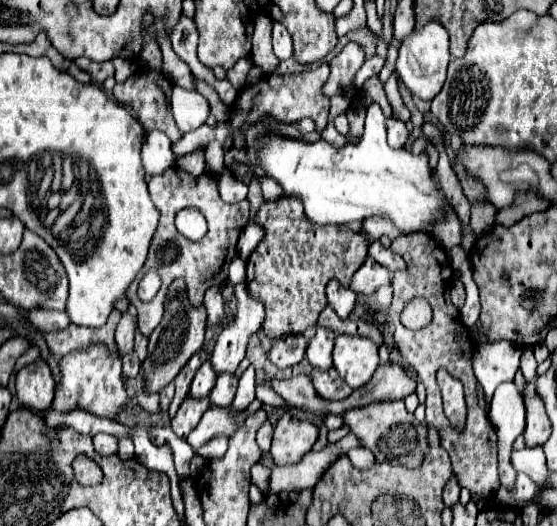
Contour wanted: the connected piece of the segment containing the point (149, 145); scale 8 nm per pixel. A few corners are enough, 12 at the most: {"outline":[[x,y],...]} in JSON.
{"outline":[[148,132],[142,165],[148,175],[162,175],[176,161],[169,138]]}

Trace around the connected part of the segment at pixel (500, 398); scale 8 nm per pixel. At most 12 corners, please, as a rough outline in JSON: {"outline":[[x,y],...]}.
{"outline":[[512,381],[490,401],[500,485],[514,491],[512,443],[524,431],[524,401]]}

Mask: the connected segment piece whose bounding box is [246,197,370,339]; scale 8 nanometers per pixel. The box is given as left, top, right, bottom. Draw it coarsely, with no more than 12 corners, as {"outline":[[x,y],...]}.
{"outline":[[266,201],[246,289],[264,333],[304,333],[324,289],[350,285],[366,235]]}

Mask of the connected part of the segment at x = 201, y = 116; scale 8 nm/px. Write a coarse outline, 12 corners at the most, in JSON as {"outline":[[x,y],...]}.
{"outline":[[172,87],[172,113],[182,133],[206,123],[208,101]]}

